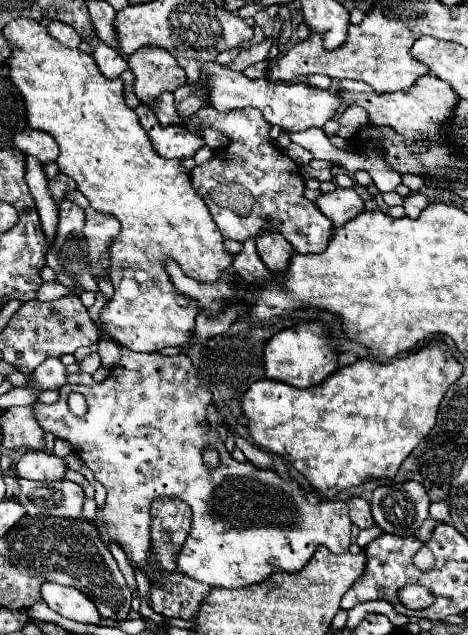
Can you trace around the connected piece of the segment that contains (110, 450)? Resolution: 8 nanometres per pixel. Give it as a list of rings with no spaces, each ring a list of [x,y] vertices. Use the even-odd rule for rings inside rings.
[[[122,350],[122,360],[110,370],[110,376],[94,386],[66,384],[60,388],[60,400],[52,406],[36,402],[38,424],[44,432],[52,432],[56,438],[62,438],[72,444],[74,452],[84,460],[92,470],[94,478],[106,488],[108,496],[102,508],[96,510],[92,524],[100,530],[104,544],[118,544],[134,568],[140,566],[140,572],[148,582],[162,586],[164,574],[152,562],[152,544],[150,544],[150,506],[156,498],[180,498],[192,510],[192,528],[180,554],[176,556],[178,570],[198,582],[220,588],[242,588],[248,584],[262,582],[276,570],[298,572],[306,566],[318,546],[326,546],[332,554],[344,554],[350,546],[350,516],[348,504],[340,500],[326,500],[318,504],[306,502],[300,486],[292,480],[282,480],[272,470],[258,470],[250,462],[236,462],[224,448],[222,440],[214,440],[202,432],[200,422],[206,420],[206,406],[212,402],[212,396],[206,388],[200,386],[196,378],[196,368],[186,354],[160,356],[160,354],[136,354]],[[70,392],[82,392],[88,402],[88,412],[84,416],[74,416],[68,410],[66,398]],[[206,448],[216,448],[220,454],[220,464],[208,468],[202,460]]]

